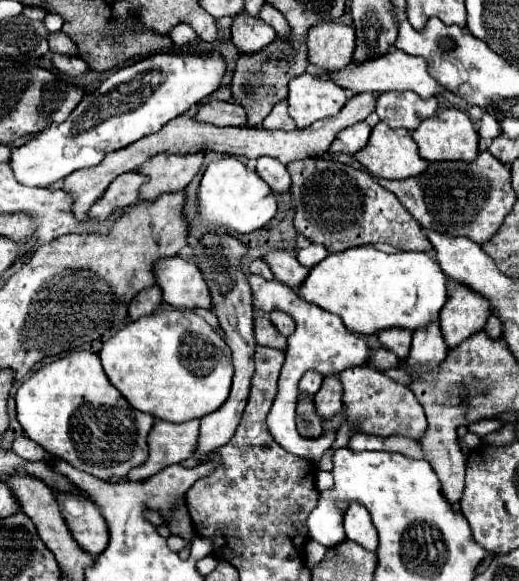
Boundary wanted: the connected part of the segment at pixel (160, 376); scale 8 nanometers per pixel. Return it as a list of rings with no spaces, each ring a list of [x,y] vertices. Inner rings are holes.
[[[169,309],[141,317],[117,331],[99,351],[107,379],[137,411],[183,423],[201,419],[227,401],[233,365],[223,337],[193,311]]]

